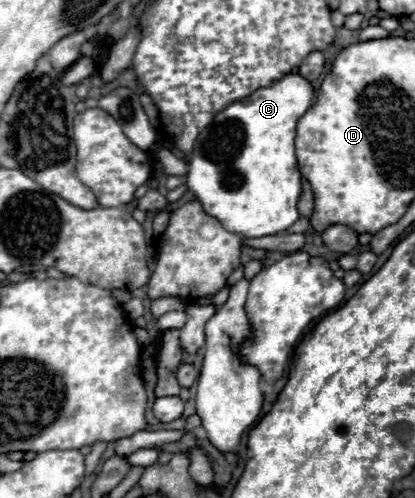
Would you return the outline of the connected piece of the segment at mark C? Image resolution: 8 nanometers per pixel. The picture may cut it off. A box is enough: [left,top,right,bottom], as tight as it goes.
[186,73,312,237]

